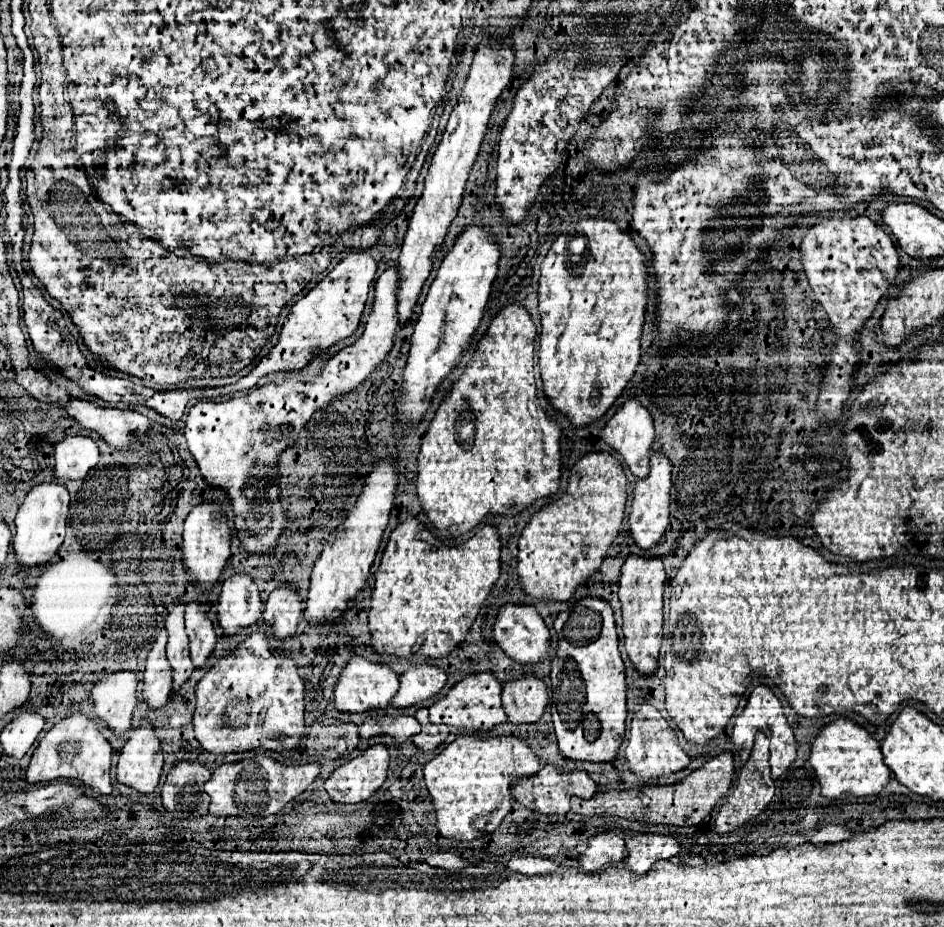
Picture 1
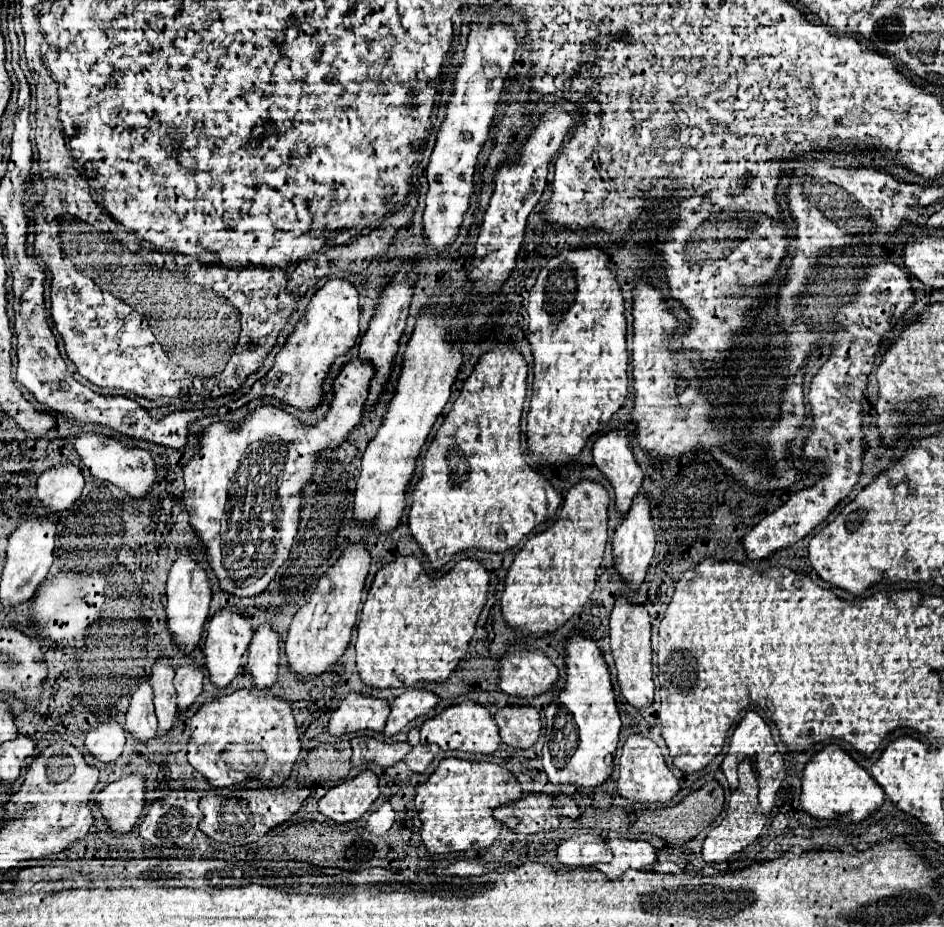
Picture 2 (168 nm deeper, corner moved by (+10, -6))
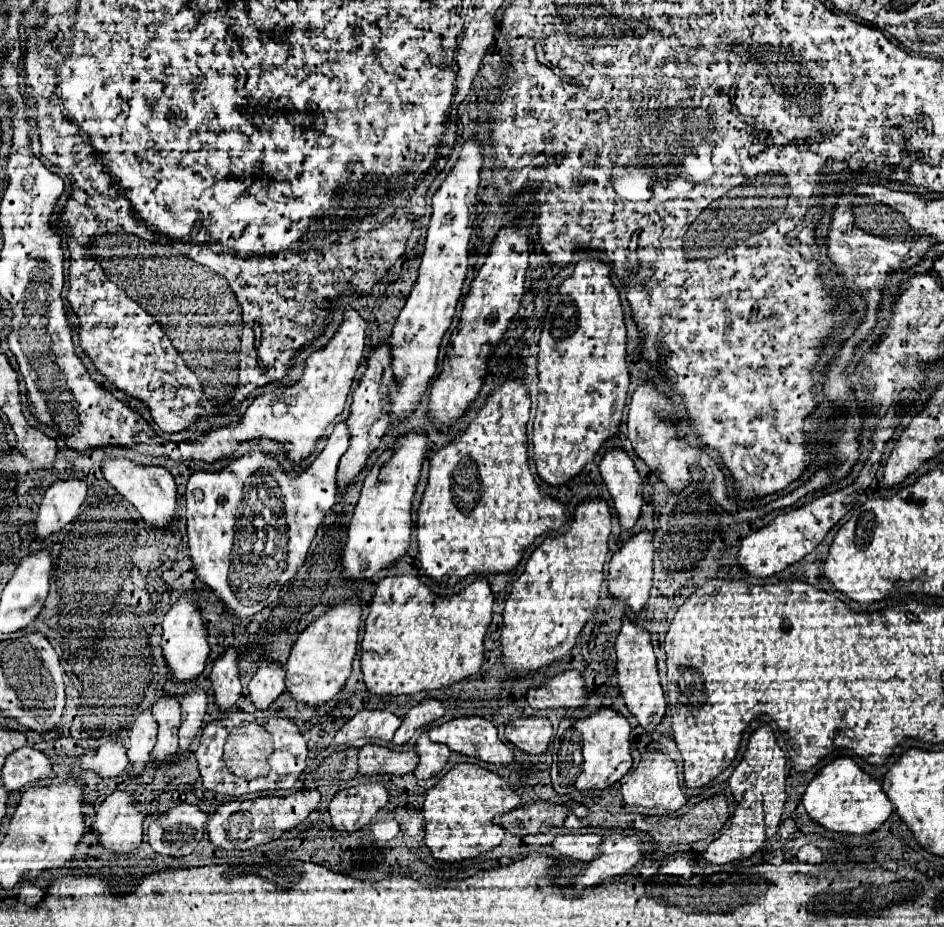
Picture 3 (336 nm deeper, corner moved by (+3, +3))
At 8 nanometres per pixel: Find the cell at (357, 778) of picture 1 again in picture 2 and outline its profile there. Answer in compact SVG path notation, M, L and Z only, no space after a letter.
M364 769L354 779L330 787L328 793L318 801L318 811L338 823L354 821L370 809L378 795L378 777L370 769Z

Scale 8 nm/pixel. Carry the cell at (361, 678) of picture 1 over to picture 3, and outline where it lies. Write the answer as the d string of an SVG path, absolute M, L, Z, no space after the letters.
M361 710L335 734L335 744L343 746L359 738L377 738L377 740L391 742L399 724L401 718L393 716L387 710Z

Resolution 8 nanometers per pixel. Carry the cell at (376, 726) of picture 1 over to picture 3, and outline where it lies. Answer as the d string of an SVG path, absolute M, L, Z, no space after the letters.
M363 746L359 750L359 774L373 776L373 774L393 774L403 776L415 770L419 764L419 756L409 752L395 752L381 746Z

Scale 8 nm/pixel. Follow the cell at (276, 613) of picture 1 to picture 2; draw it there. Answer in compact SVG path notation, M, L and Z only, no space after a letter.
M262 623L248 647L248 671L258 689L266 689L276 681L280 659L280 637L270 623Z

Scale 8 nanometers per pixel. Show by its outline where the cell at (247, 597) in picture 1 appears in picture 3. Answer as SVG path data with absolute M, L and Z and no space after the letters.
M227 650L221 658L215 660L213 672L211 672L211 682L213 682L213 694L215 694L217 708L221 712L231 710L241 696L241 682L239 682L235 650Z

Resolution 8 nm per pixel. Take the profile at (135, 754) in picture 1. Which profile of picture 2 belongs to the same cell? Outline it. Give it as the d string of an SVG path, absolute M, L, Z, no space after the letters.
M130 773L126 779L108 783L96 795L96 803L100 805L102 815L108 819L108 825L116 835L128 833L142 815L142 809L146 805L144 783L144 775Z

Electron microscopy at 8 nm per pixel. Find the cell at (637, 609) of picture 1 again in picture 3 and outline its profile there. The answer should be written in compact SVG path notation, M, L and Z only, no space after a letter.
M625 618L621 632L617 636L615 652L617 652L617 684L623 694L623 702L629 708L629 712L637 718L637 722L643 726L643 730L647 734L653 734L665 716L667 704L665 704L665 696L663 696L663 690L659 684L657 662L655 662L649 632L645 632L639 624L629 622Z

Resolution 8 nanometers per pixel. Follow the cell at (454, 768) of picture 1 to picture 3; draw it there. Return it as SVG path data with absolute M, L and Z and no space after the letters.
M457 764L425 796L425 844L439 862L477 858L503 842L505 832L493 824L493 818L515 810L519 802L521 798L497 774L481 768L479 764Z

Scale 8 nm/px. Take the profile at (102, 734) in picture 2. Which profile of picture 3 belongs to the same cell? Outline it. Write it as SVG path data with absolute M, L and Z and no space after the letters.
M99 738L99 748L81 758L81 770L91 770L99 778L117 778L129 764L125 746L111 738Z

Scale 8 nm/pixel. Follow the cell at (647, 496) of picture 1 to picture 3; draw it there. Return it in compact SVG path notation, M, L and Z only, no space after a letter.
M641 532L633 538L629 538L609 564L609 580L607 580L609 594L613 598L621 600L635 614L639 614L649 600L651 574L653 574L653 542L651 542L651 538L653 536L649 532Z

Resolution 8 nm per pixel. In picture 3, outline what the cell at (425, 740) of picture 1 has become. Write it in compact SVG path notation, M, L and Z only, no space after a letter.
M425 734L419 738L419 742L415 746L415 752L419 754L421 762L419 762L419 766L415 768L413 774L419 780L429 780L429 778L437 776L449 760L449 748L431 742Z

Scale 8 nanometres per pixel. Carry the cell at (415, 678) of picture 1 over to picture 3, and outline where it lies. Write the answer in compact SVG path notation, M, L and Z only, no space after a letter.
M423 700L415 708L411 708L409 714L403 718L403 724L397 730L393 742L397 746L407 744L419 728L425 728L427 724L439 720L441 716L445 716L445 708L443 708L443 704L439 700Z

